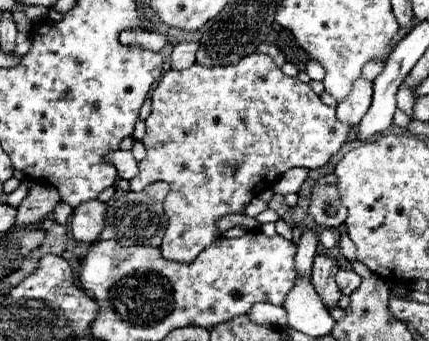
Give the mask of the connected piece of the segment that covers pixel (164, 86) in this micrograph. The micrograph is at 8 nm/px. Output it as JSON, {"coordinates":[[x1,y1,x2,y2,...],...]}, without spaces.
{"coordinates":[[259,52,247,54,237,64,227,66,201,66,195,62,185,70,167,70,151,94,151,114,145,126,143,146,147,156,139,162,139,174,129,180,129,190,143,190,157,180,171,186,165,198,169,226,161,250,165,258,177,262,193,262,207,244,219,238,215,222,225,214,243,212,267,188,267,182,277,182,283,172,295,166,309,170,325,166,351,132,351,126,339,122,335,108,323,104,309,84,285,76,271,56]]}

